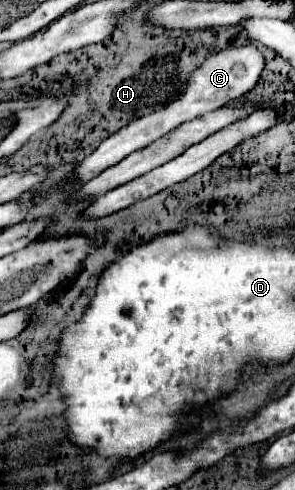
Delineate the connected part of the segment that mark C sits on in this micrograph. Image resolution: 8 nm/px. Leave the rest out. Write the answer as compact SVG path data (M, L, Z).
M245 45L245 47L233 47L233 49L223 49L215 55L211 55L209 59L203 61L203 65L197 69L197 73L193 73L189 77L189 85L187 91L171 105L167 105L165 109L145 115L133 123L129 123L127 127L123 127L119 133L115 133L113 137L107 137L87 159L83 159L75 169L73 169L73 179L77 183L87 183L89 179L97 177L101 171L117 165L121 159L125 159L129 153L139 151L143 147L147 147L149 143L153 143L155 139L167 135L171 129L175 129L177 125L199 117L201 113L209 113L213 109L219 109L221 105L229 103L235 97L245 95L247 91L253 89L253 85L257 83L261 71L265 67L265 59L263 55L253 47L253 45Z

